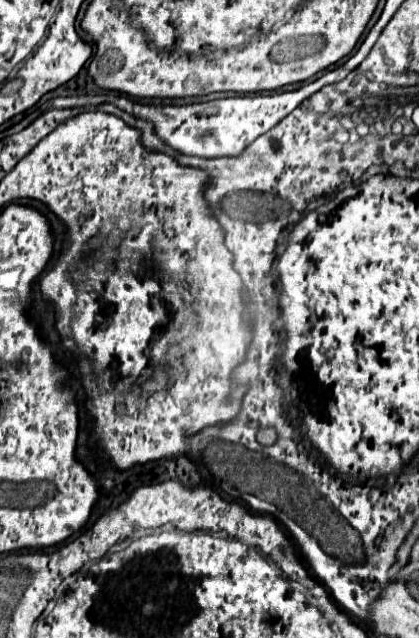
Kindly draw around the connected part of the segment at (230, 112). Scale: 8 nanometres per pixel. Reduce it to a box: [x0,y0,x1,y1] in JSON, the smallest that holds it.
[50,40,377,158]

